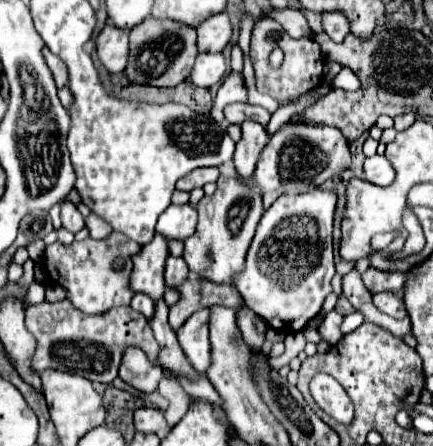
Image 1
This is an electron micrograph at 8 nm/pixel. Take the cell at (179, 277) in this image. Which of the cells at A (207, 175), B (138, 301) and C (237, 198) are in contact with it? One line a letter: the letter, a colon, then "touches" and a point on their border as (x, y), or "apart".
A: apart
B: apart
C: touches (187, 265)

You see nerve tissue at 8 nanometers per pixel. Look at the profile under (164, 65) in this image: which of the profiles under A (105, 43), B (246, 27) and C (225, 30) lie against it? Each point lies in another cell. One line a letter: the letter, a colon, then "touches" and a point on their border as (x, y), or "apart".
A: touches (128, 53)
B: apart
C: touches (195, 40)

